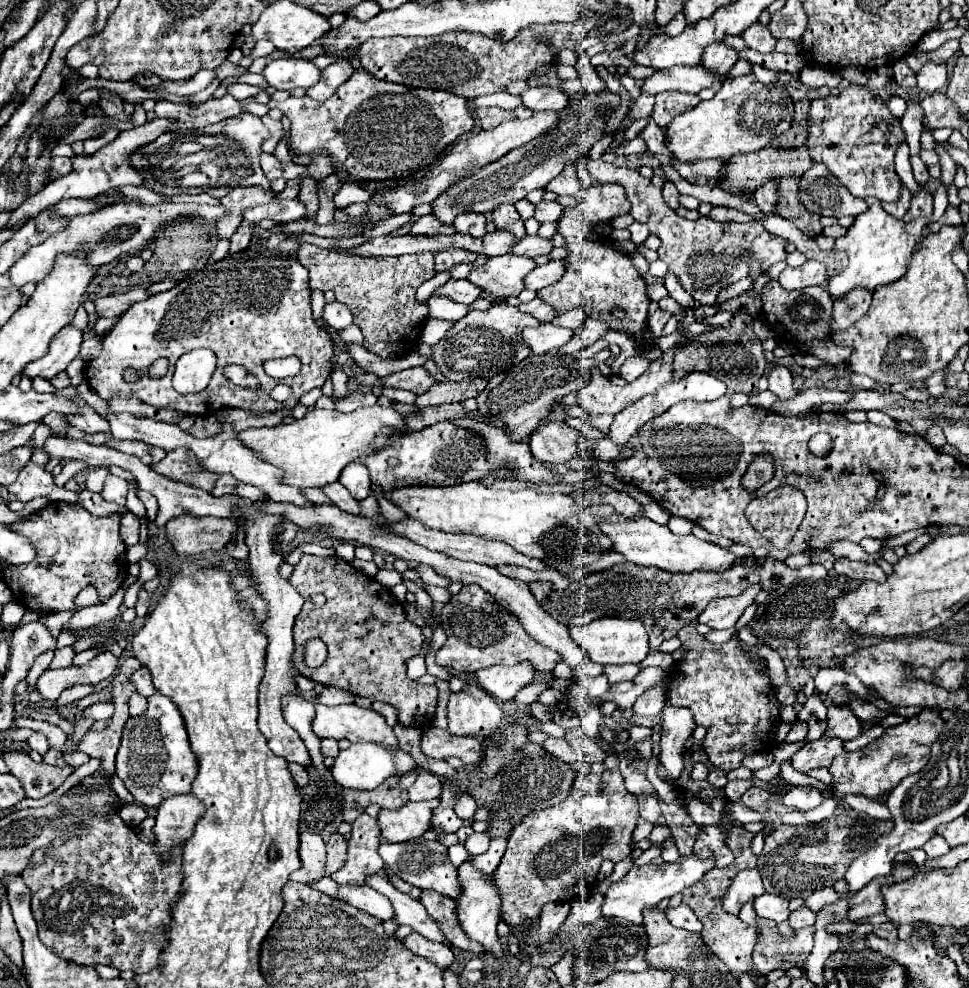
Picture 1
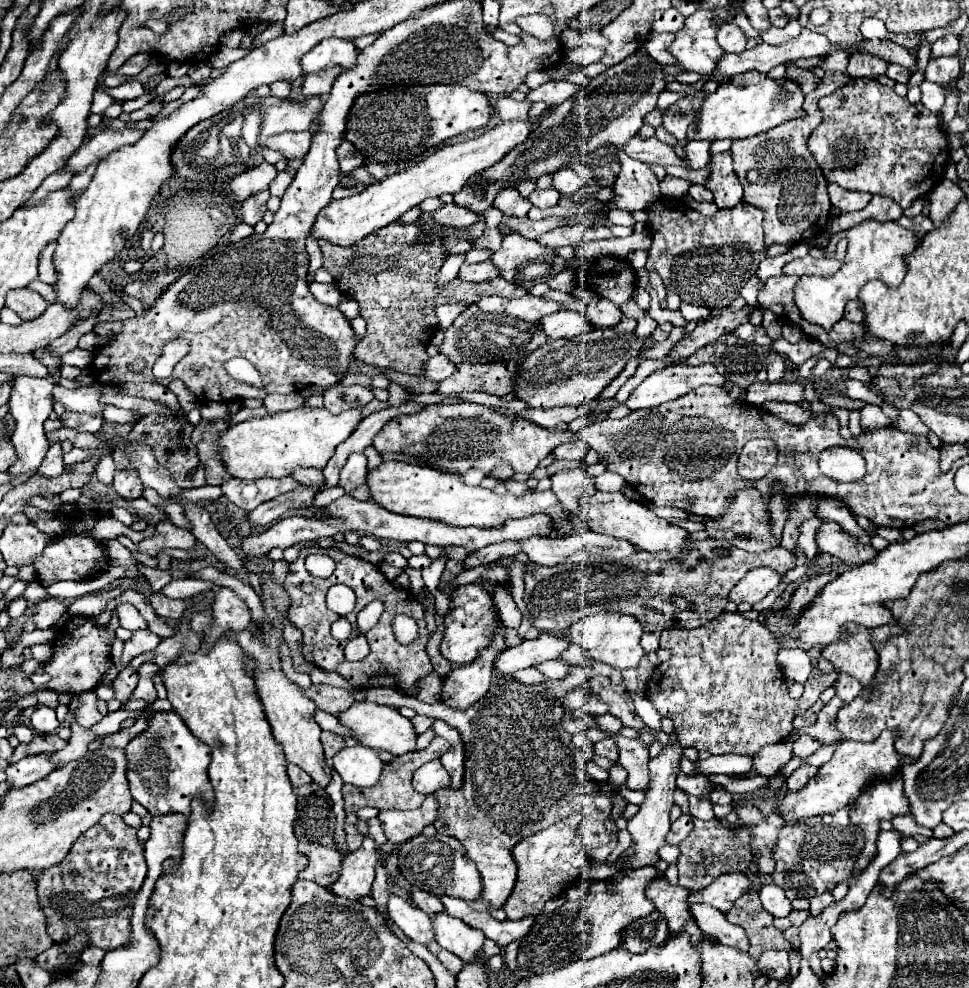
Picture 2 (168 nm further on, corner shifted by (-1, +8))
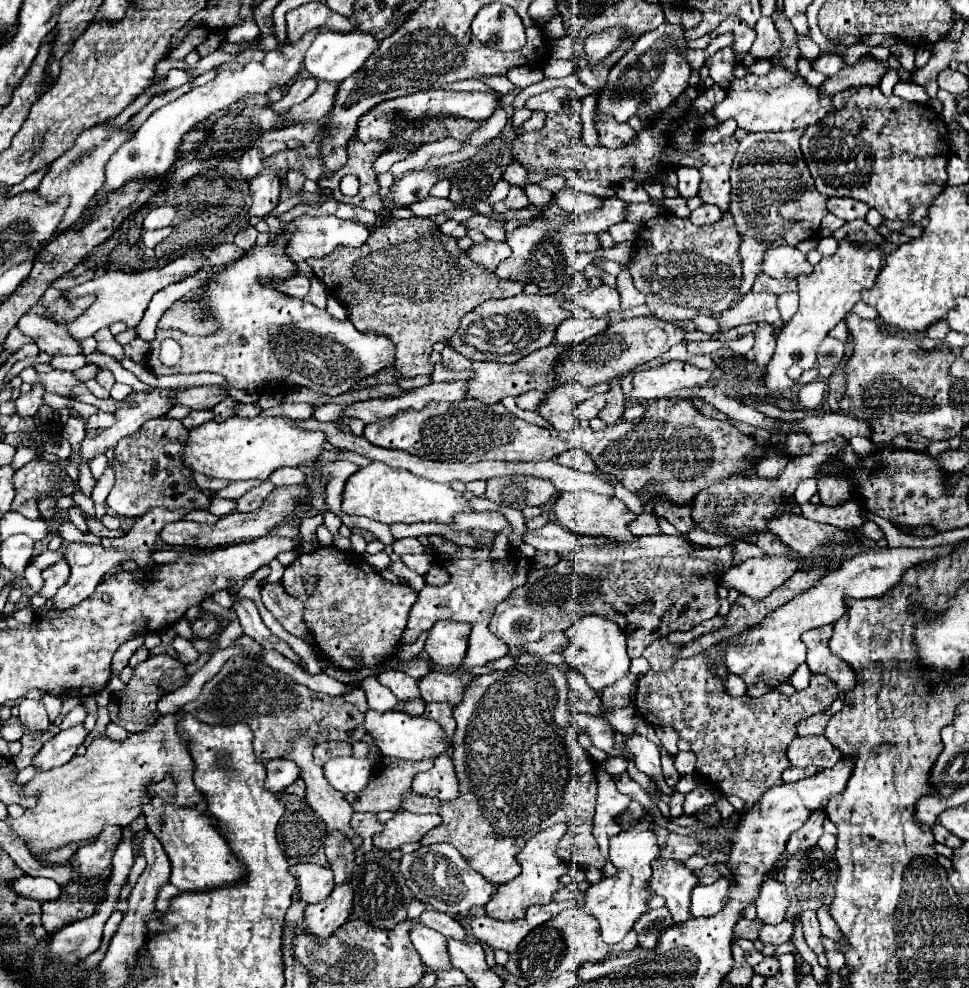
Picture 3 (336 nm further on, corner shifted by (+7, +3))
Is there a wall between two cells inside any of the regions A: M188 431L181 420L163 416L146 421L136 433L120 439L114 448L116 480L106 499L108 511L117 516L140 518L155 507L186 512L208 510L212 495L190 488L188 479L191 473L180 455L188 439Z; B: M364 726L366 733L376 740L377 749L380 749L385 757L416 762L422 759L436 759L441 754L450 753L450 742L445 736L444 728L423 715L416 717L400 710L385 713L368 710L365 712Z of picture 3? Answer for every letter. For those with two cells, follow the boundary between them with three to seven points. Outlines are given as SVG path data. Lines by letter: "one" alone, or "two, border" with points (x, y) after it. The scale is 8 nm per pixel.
A: one
B: one

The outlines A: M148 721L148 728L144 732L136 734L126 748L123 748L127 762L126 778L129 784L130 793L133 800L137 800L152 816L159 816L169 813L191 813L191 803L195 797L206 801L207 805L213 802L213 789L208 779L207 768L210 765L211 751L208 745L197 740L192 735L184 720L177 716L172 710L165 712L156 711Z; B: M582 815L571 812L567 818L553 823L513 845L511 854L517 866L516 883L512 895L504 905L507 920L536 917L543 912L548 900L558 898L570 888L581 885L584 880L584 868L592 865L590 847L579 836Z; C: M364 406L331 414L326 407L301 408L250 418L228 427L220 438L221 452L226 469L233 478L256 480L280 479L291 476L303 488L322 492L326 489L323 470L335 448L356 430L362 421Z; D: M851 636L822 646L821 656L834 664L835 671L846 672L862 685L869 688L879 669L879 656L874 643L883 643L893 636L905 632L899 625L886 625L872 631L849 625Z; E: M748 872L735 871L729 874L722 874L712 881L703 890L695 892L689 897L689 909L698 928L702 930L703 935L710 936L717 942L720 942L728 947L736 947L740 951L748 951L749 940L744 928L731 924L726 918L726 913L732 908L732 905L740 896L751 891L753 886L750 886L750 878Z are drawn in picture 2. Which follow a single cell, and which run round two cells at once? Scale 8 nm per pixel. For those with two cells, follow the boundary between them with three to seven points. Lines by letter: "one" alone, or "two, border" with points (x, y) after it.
A: one
B: one
C: two, border (322, 471), (314, 467), (304, 467), (297, 469), (290, 475)
D: one
E: two, border (689, 903), (709, 903), (725, 913)

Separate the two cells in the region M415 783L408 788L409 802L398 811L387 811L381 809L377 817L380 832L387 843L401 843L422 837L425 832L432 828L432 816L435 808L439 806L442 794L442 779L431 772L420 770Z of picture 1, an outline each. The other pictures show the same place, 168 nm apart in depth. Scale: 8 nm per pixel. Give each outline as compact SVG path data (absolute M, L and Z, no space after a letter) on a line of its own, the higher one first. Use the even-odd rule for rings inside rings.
M420 770L415 783L408 788L410 801L433 800L442 794L442 779L431 772Z
M440 798L409 801L398 811L381 809L377 817L380 832L387 843L401 843L422 837L432 828L432 816Z

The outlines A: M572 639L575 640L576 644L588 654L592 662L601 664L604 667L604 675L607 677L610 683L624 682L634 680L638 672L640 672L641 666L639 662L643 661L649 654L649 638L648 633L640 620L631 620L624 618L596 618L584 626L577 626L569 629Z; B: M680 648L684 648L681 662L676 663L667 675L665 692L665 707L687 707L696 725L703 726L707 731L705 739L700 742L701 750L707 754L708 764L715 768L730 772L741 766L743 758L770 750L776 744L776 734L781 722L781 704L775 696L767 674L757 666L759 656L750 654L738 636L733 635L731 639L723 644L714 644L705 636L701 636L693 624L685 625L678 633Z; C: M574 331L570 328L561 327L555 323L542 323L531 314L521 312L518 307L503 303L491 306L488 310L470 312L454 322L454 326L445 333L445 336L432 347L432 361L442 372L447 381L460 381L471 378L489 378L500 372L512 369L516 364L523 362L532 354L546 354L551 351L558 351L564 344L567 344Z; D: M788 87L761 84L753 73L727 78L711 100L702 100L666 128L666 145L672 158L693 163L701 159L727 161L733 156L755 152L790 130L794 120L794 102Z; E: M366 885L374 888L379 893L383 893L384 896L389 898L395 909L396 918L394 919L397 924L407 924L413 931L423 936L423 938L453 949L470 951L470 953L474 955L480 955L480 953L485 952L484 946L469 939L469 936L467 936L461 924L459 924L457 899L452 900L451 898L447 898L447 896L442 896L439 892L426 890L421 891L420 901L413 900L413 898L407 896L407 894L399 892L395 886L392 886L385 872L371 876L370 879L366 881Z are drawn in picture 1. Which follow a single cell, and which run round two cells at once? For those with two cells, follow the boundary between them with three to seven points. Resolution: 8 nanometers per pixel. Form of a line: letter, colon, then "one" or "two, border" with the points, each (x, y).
A: two, border (638, 665), (636, 663), (627, 663), (603, 666)
B: one
C: two, border (541, 324), (527, 326), (521, 332), (522, 339), (532, 353)
D: one
E: two, border (420, 901), (422, 906), (439, 925), (442, 934), (452, 947)

